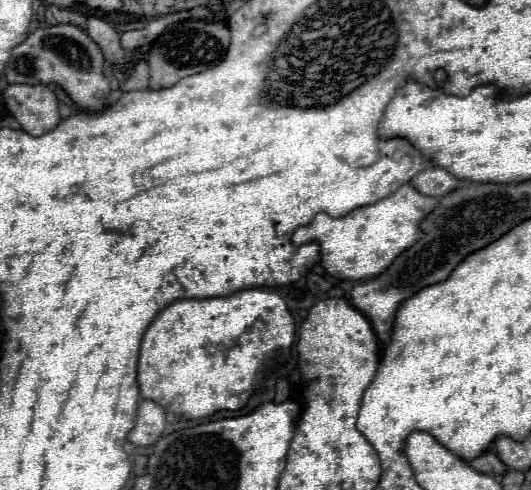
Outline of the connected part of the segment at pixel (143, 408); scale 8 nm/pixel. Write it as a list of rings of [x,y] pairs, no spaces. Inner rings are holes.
[[[140,400],[136,410],[136,424],[128,432],[128,440],[136,446],[150,446],[162,436],[166,424],[164,408],[152,400]]]

